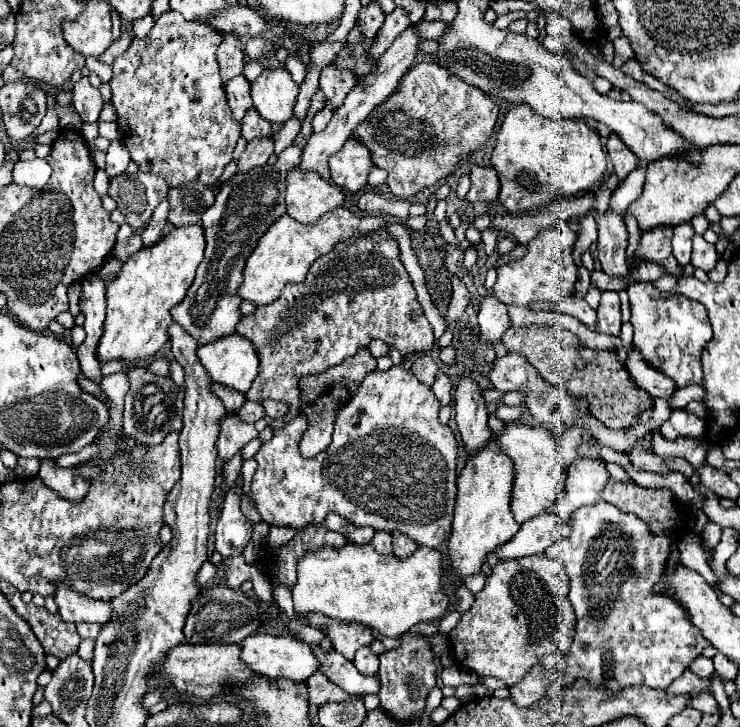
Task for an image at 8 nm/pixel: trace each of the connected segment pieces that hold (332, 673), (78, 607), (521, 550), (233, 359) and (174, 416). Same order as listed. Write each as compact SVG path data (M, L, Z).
M312 646L312 650L320 660L320 672L324 672L332 682L336 682L344 692L354 694L354 696L366 696L366 694L380 692L380 678L360 674L356 666L350 660L346 660L340 652L330 650L326 654L322 652L320 646Z
M54 582L54 602L58 604L58 612L66 622L98 622L106 624L110 620L110 604L102 600L92 600L72 588L68 588L64 582Z
M544 512L520 524L518 534L500 548L496 548L494 554L498 558L524 558L532 554L542 554L558 538L558 516L552 512Z
M236 332L200 346L198 358L214 382L226 384L242 394L248 392L260 370L260 358L256 356L254 344Z
M144 368L128 370L130 390L124 400L124 434L134 438L138 444L156 446L160 444L166 434L178 432L182 428L182 400L184 390L172 382L172 378L156 376Z

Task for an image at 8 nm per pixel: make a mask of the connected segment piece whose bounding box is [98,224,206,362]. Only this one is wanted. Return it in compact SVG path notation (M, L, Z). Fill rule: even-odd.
M200 224L172 228L156 246L142 248L122 266L116 280L106 288L106 322L98 344L102 362L124 358L138 362L154 356L168 342L168 324L172 324L172 306L180 304L184 292L192 286L194 272L204 258L204 228Z

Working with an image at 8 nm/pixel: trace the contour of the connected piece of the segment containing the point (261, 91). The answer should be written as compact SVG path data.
M266 68L252 82L252 100L260 116L272 124L284 124L292 118L292 108L300 86L286 68Z

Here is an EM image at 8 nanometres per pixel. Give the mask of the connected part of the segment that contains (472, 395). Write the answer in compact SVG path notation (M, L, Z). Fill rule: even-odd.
M470 374L458 376L454 392L456 424L470 454L478 452L492 438L492 432L488 428L488 410L482 392L484 390Z

